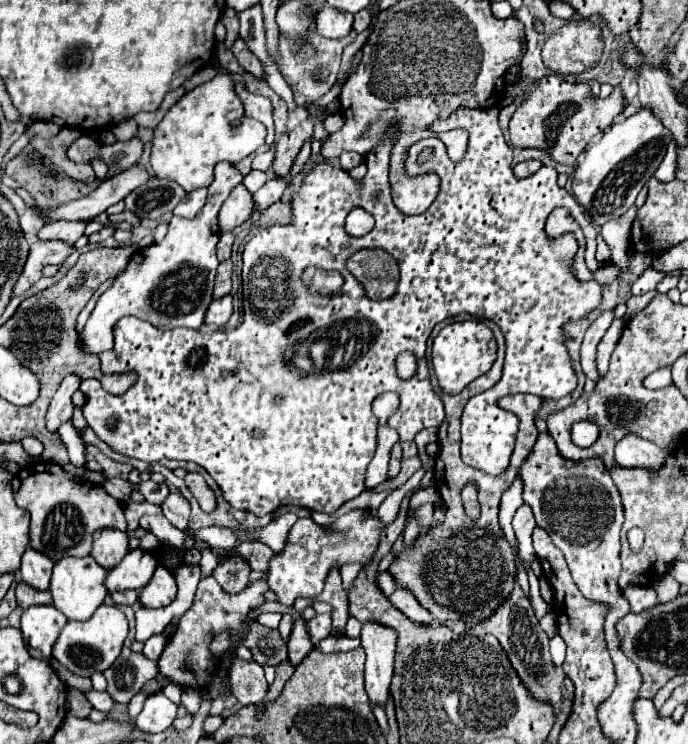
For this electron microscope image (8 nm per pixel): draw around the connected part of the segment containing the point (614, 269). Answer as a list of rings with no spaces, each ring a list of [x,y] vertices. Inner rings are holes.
[[[608,264],[608,266],[598,268],[596,272],[590,272],[590,280],[592,280],[592,278],[596,278],[602,286],[606,286],[606,284],[610,284],[610,282],[616,278],[616,274],[618,274],[618,272],[620,272],[620,270],[618,270],[618,266]]]

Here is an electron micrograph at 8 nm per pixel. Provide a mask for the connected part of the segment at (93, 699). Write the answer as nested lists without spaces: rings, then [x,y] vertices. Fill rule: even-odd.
[[[90,688],[88,692],[84,692],[84,696],[88,698],[88,702],[92,704],[94,710],[108,712],[108,710],[114,706],[114,700],[112,700],[106,692],[98,692],[98,690],[94,690],[94,688]]]

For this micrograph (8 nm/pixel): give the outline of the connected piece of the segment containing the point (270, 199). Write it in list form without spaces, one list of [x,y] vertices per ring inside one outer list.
[[[270,178],[258,192],[254,192],[254,204],[258,206],[258,212],[264,212],[268,206],[280,200],[282,192],[286,188],[286,182],[282,178]]]

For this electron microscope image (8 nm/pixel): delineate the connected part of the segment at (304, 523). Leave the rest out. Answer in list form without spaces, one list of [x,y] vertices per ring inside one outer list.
[[[352,510],[340,516],[334,522],[334,528],[338,532],[326,534],[322,526],[314,524],[310,518],[300,518],[294,524],[284,552],[272,556],[270,562],[268,582],[270,582],[270,590],[276,594],[276,600],[280,604],[292,606],[298,596],[306,596],[306,598],[318,596],[324,588],[324,580],[330,568],[342,568],[344,564],[352,564],[352,562],[360,562],[362,566],[370,564],[382,532],[378,516],[368,514],[364,518],[364,510]]]

